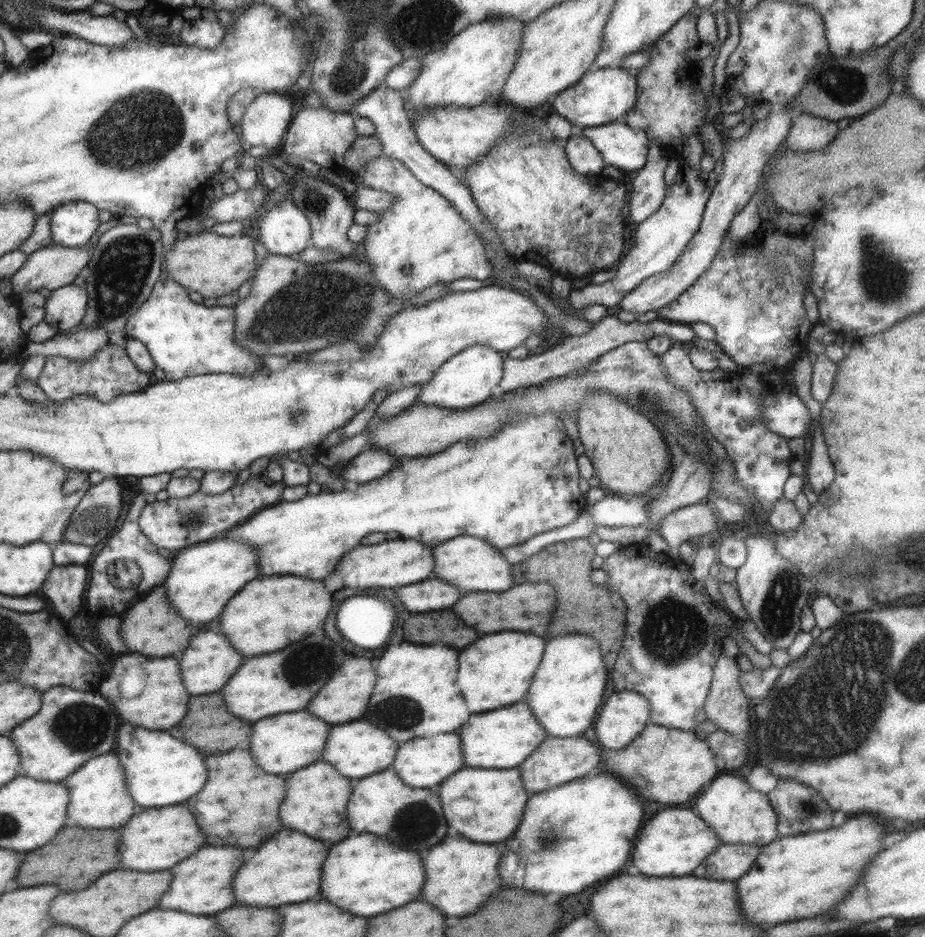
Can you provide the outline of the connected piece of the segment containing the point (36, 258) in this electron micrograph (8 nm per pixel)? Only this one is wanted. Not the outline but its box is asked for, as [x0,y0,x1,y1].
[11,242,93,292]

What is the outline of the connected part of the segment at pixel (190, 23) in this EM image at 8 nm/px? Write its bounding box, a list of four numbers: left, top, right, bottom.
[178,19,227,49]

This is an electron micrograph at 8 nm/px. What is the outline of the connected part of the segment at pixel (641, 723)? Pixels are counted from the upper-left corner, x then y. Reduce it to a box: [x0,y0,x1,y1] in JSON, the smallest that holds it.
[595,691,651,750]

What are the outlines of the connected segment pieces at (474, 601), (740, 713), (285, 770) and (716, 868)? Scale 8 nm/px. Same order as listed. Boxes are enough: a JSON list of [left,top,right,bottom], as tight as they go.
[[454,582,556,636],[704,654,751,739],[250,710,330,774],[694,843,762,880]]

